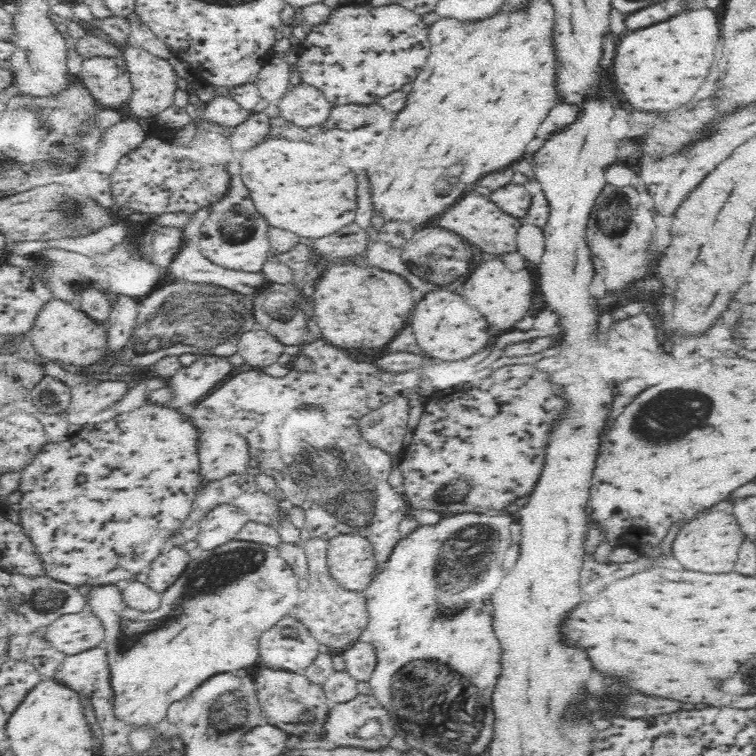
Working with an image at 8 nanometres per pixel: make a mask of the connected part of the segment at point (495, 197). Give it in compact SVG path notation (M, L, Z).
M527 179L520 180L522 186L518 184L508 184L500 190L496 190L489 199L504 210L504 214L512 218L524 218L528 208L530 208L532 186Z

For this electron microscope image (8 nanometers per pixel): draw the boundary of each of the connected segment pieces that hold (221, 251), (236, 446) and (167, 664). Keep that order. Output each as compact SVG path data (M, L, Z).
M232 156L228 162L229 183L227 191L208 209L202 221L197 249L203 257L221 270L241 272L263 272L269 268L269 246L267 222L258 214L249 195L249 190L242 184L239 156Z
M234 430L200 434L200 474L202 485L252 470L246 439Z
M242 540L195 555L180 578L161 593L162 603L156 611L142 613L127 607L114 586L92 586L90 590L83 588L83 591L87 609L99 618L104 629L102 648L106 651L110 669L112 711L118 719L136 727L158 724L167 716L170 705L188 696L194 688L212 678L212 674L256 664L261 634L292 615L302 598L296 575L275 546Z

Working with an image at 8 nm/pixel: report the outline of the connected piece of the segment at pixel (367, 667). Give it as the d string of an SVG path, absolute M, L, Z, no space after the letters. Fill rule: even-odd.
M362 640L343 649L337 655L338 664L359 682L369 682L374 672L376 656L374 647Z

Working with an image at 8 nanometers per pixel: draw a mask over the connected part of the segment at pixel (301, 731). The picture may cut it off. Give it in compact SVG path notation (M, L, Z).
M262 668L254 676L255 688L258 688L258 702L261 706L262 720L270 726L286 730L286 734L293 734L306 738L308 742L314 738L324 736L324 722L330 712L330 701L320 683L312 682L306 674L284 672L284 670L268 670Z

